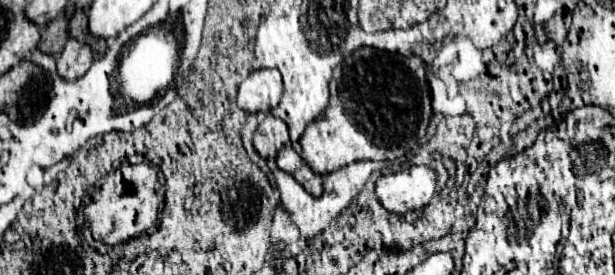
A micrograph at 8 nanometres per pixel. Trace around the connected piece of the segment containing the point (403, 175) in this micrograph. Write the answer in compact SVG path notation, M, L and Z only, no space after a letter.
M412 166L410 170L378 178L376 196L388 212L406 214L430 204L436 182L438 174L432 168Z

